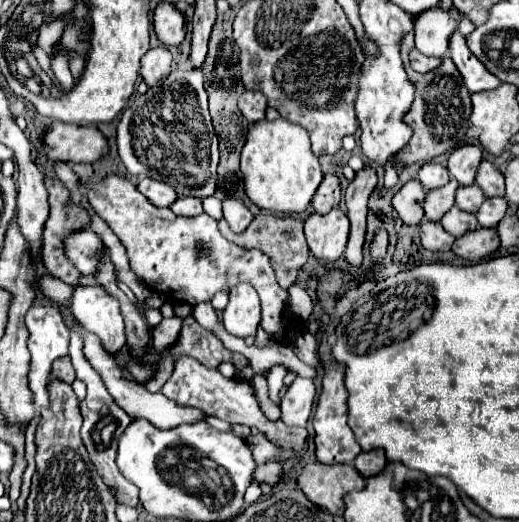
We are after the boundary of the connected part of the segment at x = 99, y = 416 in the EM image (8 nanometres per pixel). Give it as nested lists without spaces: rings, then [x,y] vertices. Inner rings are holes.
[[[71,329],[71,343],[69,343],[69,357],[73,361],[73,367],[77,371],[77,377],[87,383],[87,397],[81,401],[81,415],[83,415],[83,427],[81,427],[81,437],[85,443],[85,449],[89,453],[89,459],[97,467],[99,475],[108,486],[115,489],[114,498],[117,503],[139,503],[139,490],[136,485],[127,481],[117,465],[115,465],[115,453],[117,453],[117,439],[125,431],[125,427],[133,421],[117,403],[115,399],[107,393],[107,387],[101,383],[101,377],[93,367],[89,367],[89,361],[85,359],[85,353],[81,353],[81,335],[77,335],[77,329]]]

